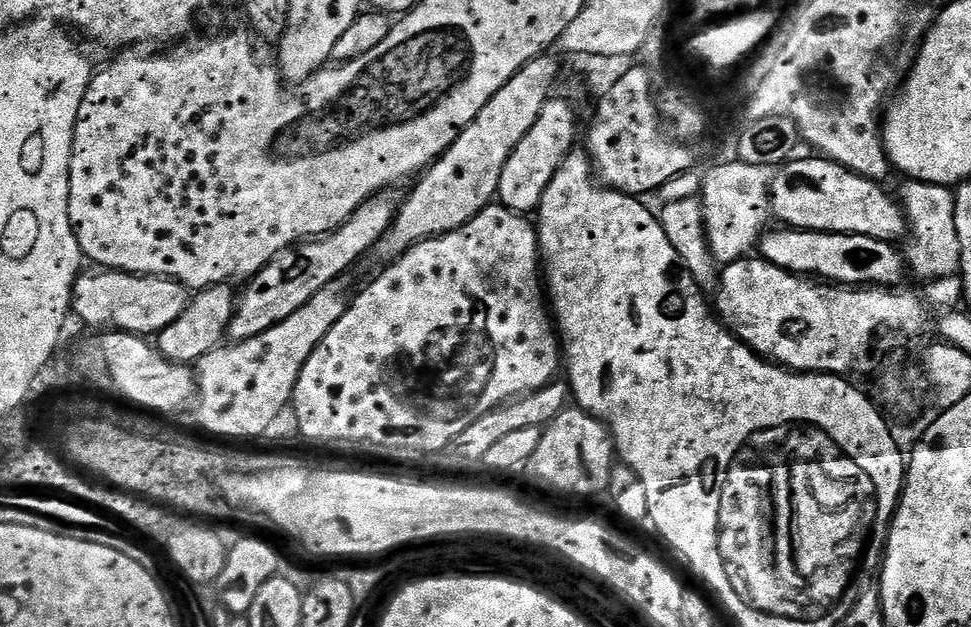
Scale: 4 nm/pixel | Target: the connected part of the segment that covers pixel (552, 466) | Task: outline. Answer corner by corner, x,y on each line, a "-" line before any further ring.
568,406
557,414
551,423
543,429
538,450
534,450
530,469
548,488
557,488
560,492
569,492
572,496
592,496
595,492
605,491
612,477
614,467
614,445
612,434
603,422
591,416
579,406

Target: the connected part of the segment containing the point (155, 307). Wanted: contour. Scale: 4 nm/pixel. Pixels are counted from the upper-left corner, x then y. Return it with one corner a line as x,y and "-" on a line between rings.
96,270
93,276
81,274
72,288
71,311
92,330
133,332
145,338
159,334
186,310
189,289
166,276
132,276
128,272

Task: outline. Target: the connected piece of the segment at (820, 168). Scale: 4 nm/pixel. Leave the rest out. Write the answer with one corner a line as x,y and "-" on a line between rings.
793,158
775,169
770,195
771,215
789,228
802,228
805,232
841,232
858,234
889,242
903,241
909,231
905,210
892,201
874,180
843,168
832,160
799,160

